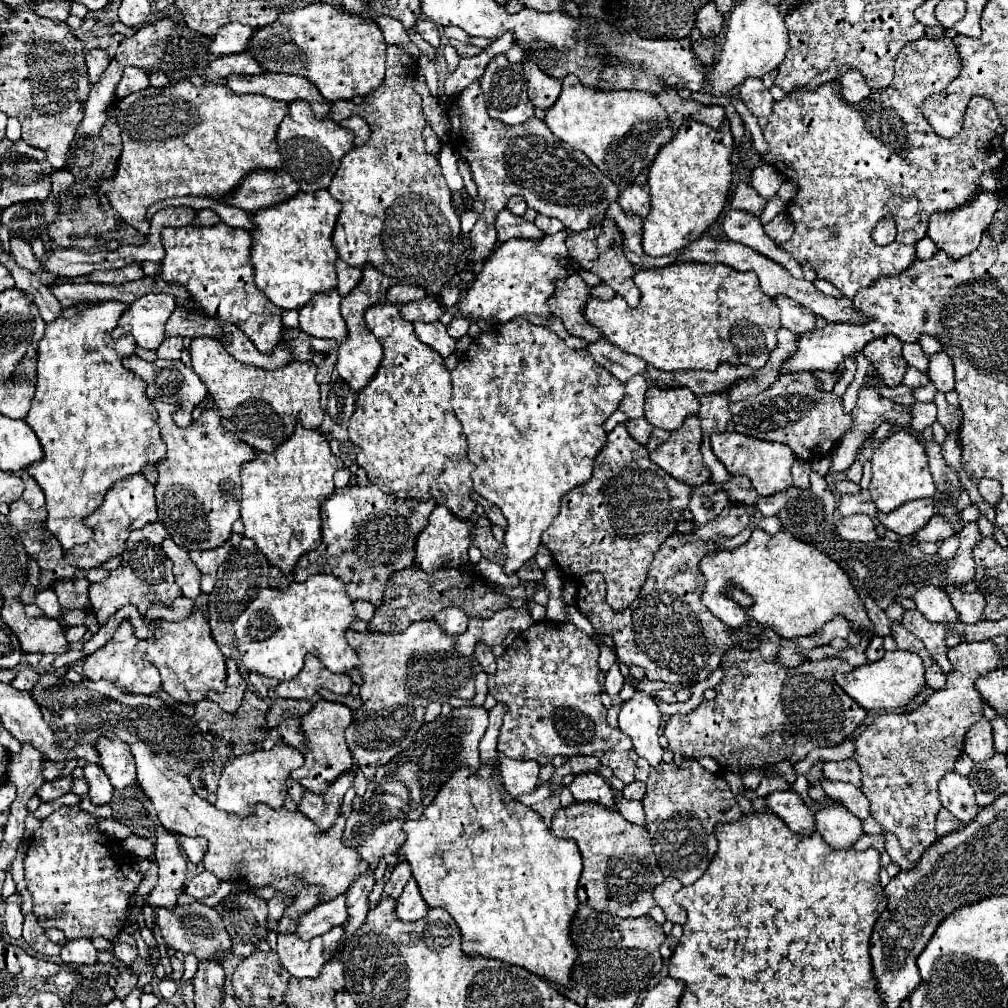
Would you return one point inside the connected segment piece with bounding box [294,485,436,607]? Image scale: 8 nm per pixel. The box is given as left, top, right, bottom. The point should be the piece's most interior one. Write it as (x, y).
(365, 562)

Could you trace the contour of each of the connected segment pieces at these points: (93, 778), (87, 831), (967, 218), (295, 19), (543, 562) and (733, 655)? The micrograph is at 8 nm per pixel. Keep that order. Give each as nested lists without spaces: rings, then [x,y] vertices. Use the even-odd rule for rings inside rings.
[[[84,765],[84,779],[88,783],[88,797],[94,805],[106,805],[112,799],[112,783],[102,767]]]
[[[80,805],[62,807],[42,819],[42,827],[34,833],[28,855],[24,859],[26,887],[34,899],[34,913],[42,927],[56,927],[66,933],[66,939],[104,937],[112,941],[128,923],[130,899],[136,893],[144,875],[132,869],[132,863],[119,843],[98,829],[100,817],[84,813]]]
[[[984,191],[980,195],[974,197],[974,201],[970,201],[968,205],[960,207],[958,213],[934,213],[930,217],[930,225],[928,225],[928,237],[934,241],[934,245],[944,251],[948,257],[952,259],[962,259],[966,255],[970,255],[978,245],[982,235],[986,233],[986,229],[992,223],[992,215],[996,213],[996,209],[1000,209],[1000,201],[994,193]]]
[[[312,3],[304,9],[282,13],[278,21],[272,25],[266,25],[264,29],[256,31],[256,37],[252,37],[252,49],[248,49],[256,61],[266,71],[274,73],[294,73],[310,79],[318,91],[324,95],[326,101],[336,99],[354,99],[358,95],[366,95],[374,89],[378,89],[384,81],[384,61],[386,61],[386,41],[382,37],[380,27],[370,19],[360,19],[358,15],[352,15],[344,11],[344,7],[332,5],[332,3]]]
[[[542,545],[542,547],[538,549],[536,563],[538,563],[538,567],[540,567],[542,571],[546,571],[548,567],[552,567],[552,565],[554,565],[554,561],[552,561],[552,555],[548,553],[548,547],[546,547],[546,545]]]
[[[730,649],[722,667],[724,677],[716,687],[718,695],[714,689],[704,691],[704,699],[716,699],[702,701],[692,713],[672,715],[664,727],[672,753],[680,753],[684,759],[712,757],[724,771],[738,775],[780,761],[798,763],[812,749],[840,745],[868,715],[836,685],[834,671],[852,669],[838,657],[784,667],[764,661],[758,653]]]

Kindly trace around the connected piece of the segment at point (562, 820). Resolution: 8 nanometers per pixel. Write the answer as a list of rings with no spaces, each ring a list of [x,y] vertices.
[[[574,801],[568,809],[560,809],[554,815],[552,835],[558,839],[572,839],[580,849],[584,861],[584,871],[578,883],[580,903],[622,919],[646,915],[656,905],[652,891],[664,881],[664,875],[656,863],[646,827],[632,825],[620,813],[604,809],[602,805]]]

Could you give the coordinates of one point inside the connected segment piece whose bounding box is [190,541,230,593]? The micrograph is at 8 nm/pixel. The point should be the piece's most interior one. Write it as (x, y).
(208, 562)

